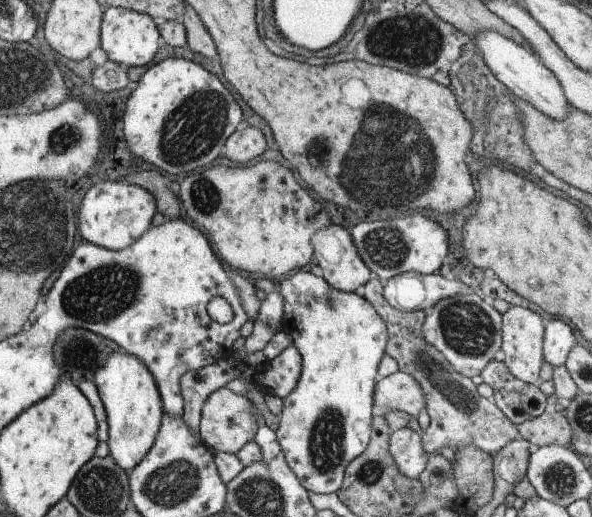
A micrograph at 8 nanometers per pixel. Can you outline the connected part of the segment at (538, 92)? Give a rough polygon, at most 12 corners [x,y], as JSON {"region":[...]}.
{"region":[[485,30],[473,39],[512,94],[555,120],[571,105],[529,48]]}

